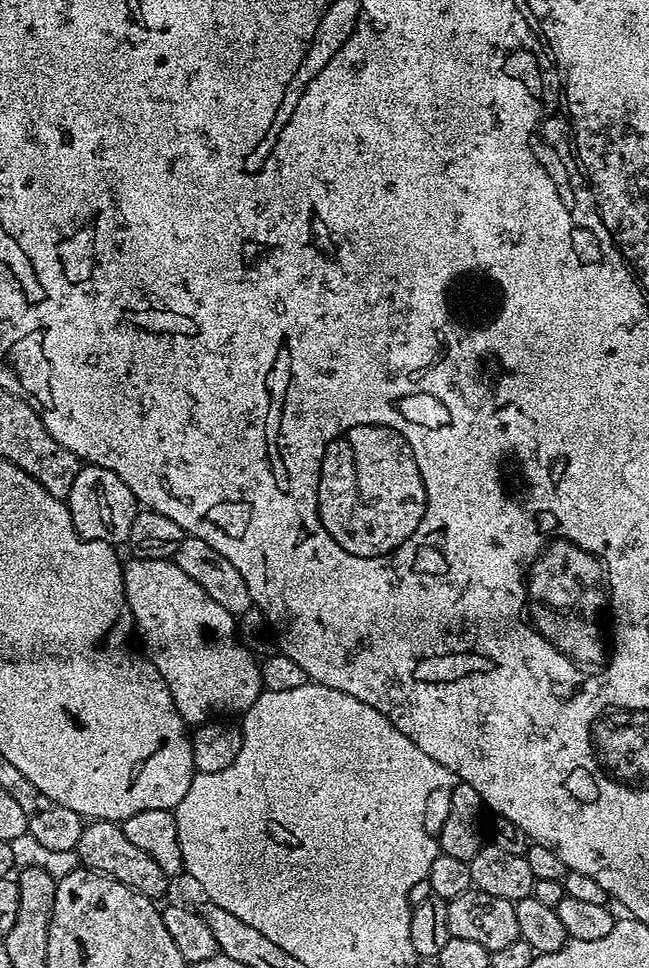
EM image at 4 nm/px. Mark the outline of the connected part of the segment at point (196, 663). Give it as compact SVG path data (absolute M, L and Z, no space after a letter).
M132 558L123 565L124 574L124 593L126 594L126 602L128 609L132 611L134 621L134 632L144 643L142 647L143 655L158 670L158 674L162 674L162 678L166 682L166 686L170 690L170 694L174 698L174 706L178 710L178 714L183 718L184 723L189 726L198 724L207 724L210 720L217 718L228 718L231 712L243 714L248 711L248 707L258 699L262 691L260 683L260 666L257 657L245 648L243 642L238 635L237 617L230 615L226 610L222 610L222 606L218 606L218 602L214 602L214 598L210 598L210 594L206 594L206 590L202 590L202 586L198 586L198 582L194 582L194 578L189 578L183 570L178 570L178 566L171 559L166 560L141 560Z

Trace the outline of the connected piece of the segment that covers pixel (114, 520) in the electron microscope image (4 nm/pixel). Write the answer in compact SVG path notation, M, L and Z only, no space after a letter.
M84 464L78 474L74 474L74 486L70 486L66 503L76 532L82 539L101 540L113 546L123 545L127 541L138 511L138 501L130 486L126 486L114 470L97 464Z

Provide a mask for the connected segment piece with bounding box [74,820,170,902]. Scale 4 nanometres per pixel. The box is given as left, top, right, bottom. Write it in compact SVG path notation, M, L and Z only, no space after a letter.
M92 820L85 823L74 856L75 859L80 859L77 861L89 872L99 872L101 876L109 876L112 880L122 882L145 896L147 900L163 901L163 896L168 892L170 877L164 873L162 866L158 866L158 862L154 862L154 858L150 858L150 854L138 850L138 846L134 846L126 839L119 823L110 820Z

